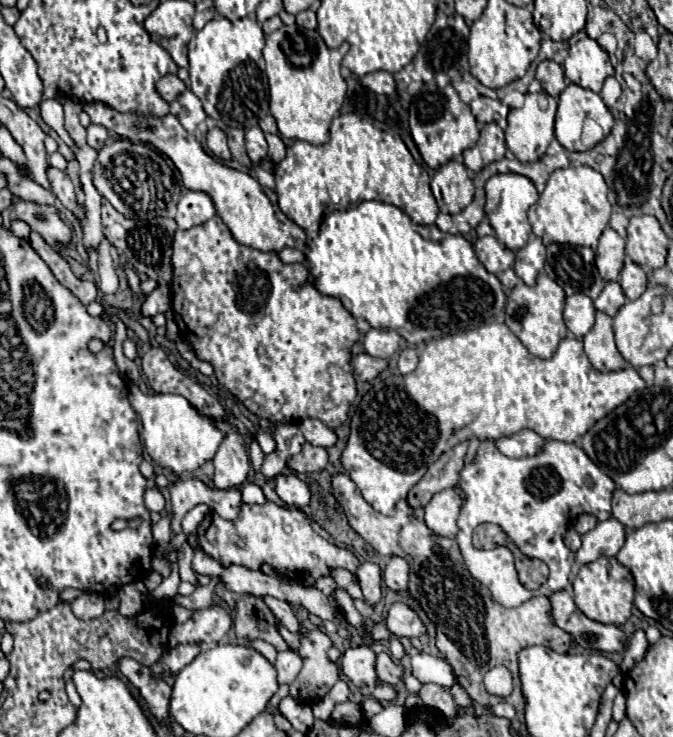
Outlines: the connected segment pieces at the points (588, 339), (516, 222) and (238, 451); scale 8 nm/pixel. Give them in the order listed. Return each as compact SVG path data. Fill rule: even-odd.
M602 312L596 314L596 322L582 342L584 342L584 352L596 370L610 372L610 370L628 366L626 360L616 350L612 318L608 314L602 314Z
M498 174L486 182L486 216L496 232L496 238L510 250L518 250L526 244L532 228L528 222L528 208L538 200L534 184L520 174Z
M216 422L216 426L226 432L226 438L214 456L214 486L220 490L240 488L250 472L250 458L244 450L244 440L230 422Z

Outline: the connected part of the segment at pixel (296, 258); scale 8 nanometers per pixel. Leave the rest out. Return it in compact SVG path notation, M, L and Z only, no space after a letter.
M293 248L282 249L278 256L284 263L303 263L306 260L303 252Z

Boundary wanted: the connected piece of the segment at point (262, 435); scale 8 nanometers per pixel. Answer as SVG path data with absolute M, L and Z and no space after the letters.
M258 432L258 434L254 436L254 440L260 444L260 448L262 448L264 454L270 454L270 452L276 450L276 442L274 442L274 438L272 438L270 434L266 434L266 432Z

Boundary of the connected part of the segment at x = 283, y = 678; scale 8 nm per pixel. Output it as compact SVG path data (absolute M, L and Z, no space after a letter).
M288 650L288 652L278 654L278 664L274 664L274 666L278 672L278 682L292 682L302 668L302 660L296 652Z

